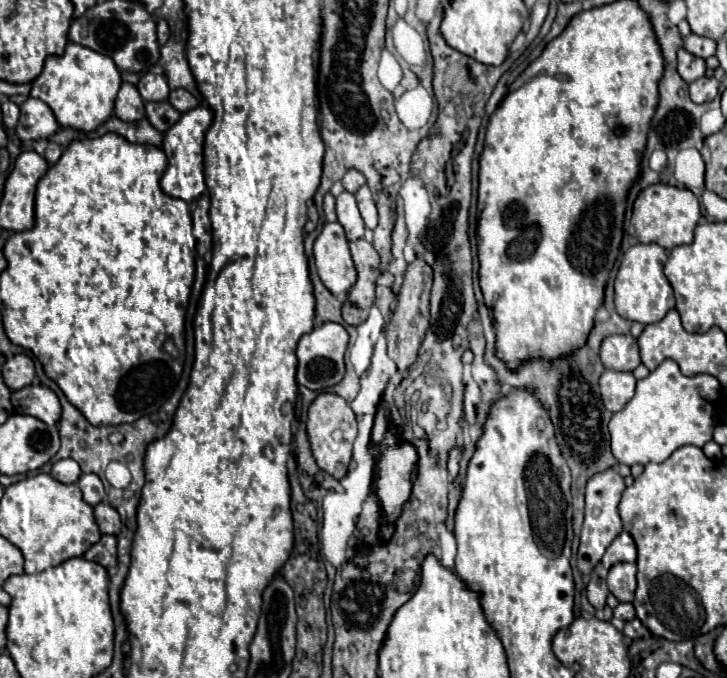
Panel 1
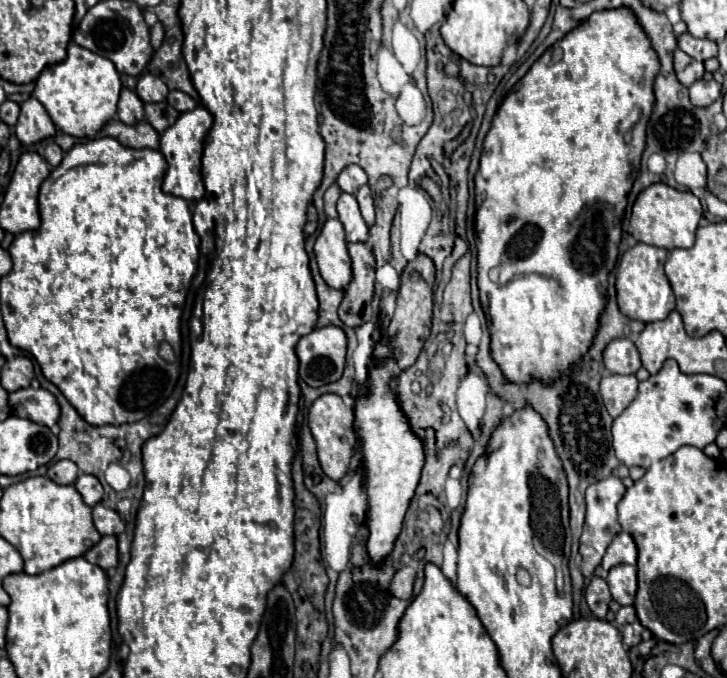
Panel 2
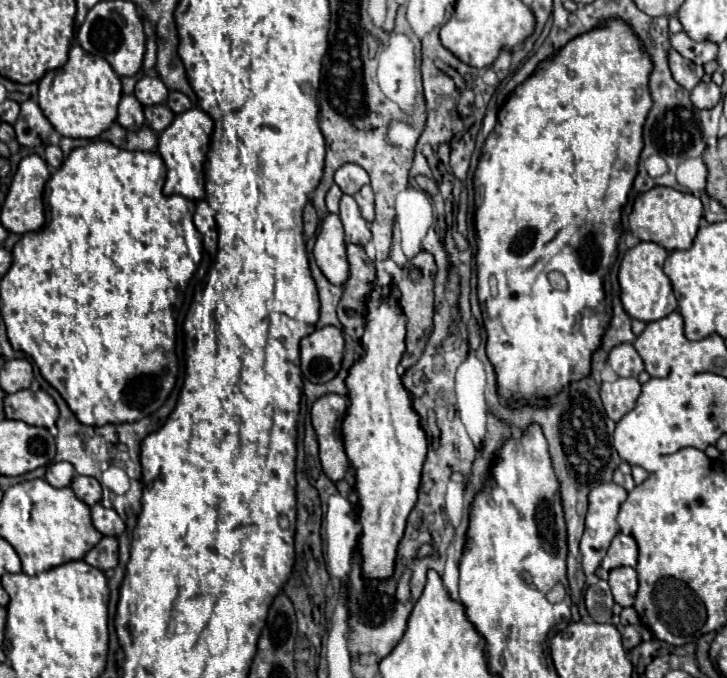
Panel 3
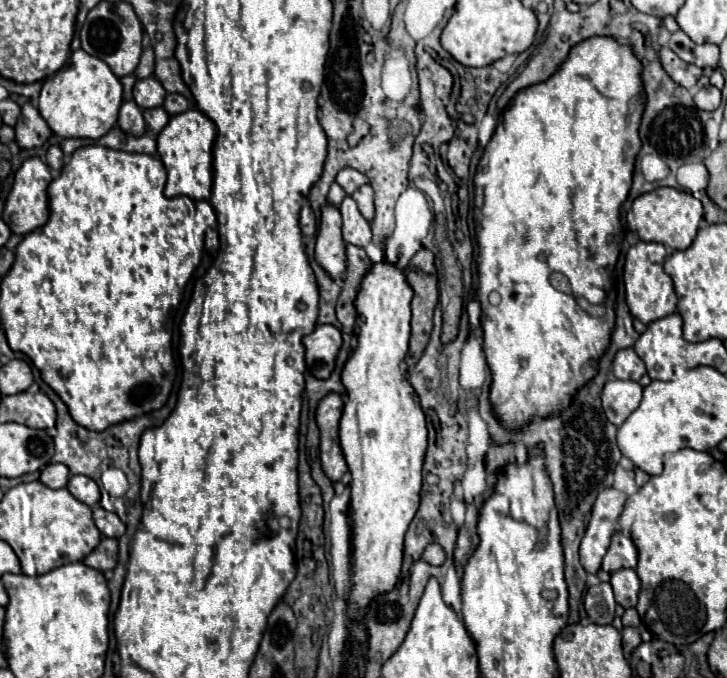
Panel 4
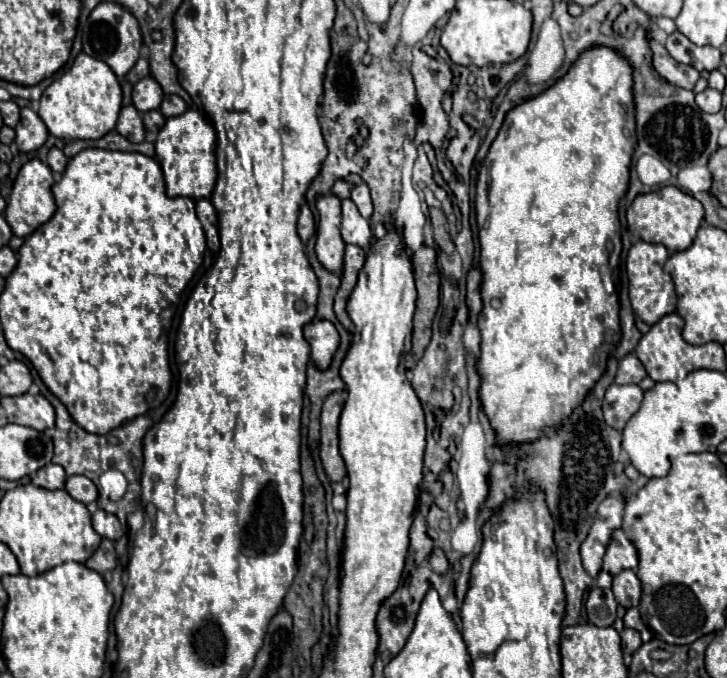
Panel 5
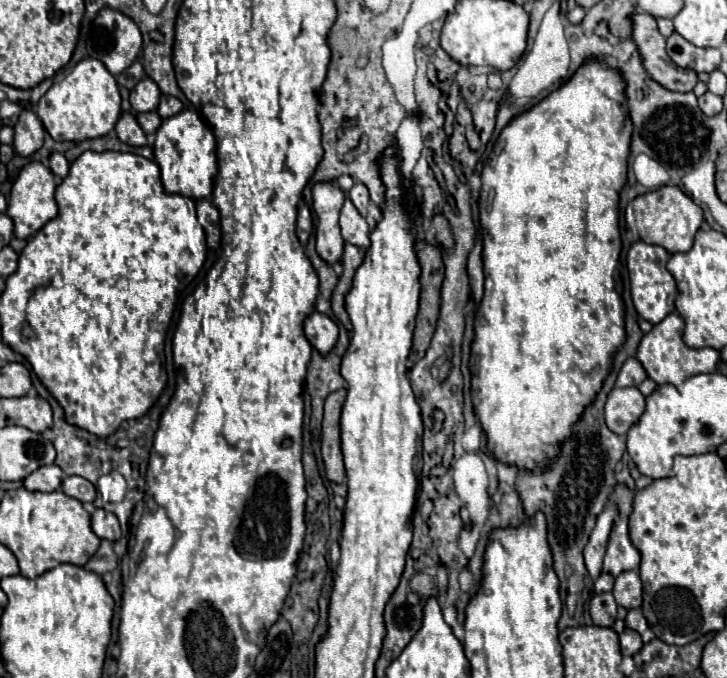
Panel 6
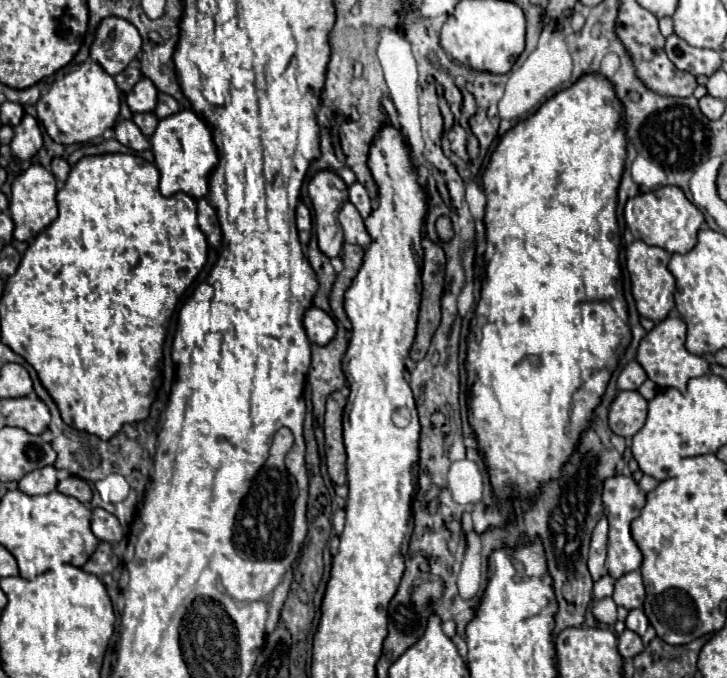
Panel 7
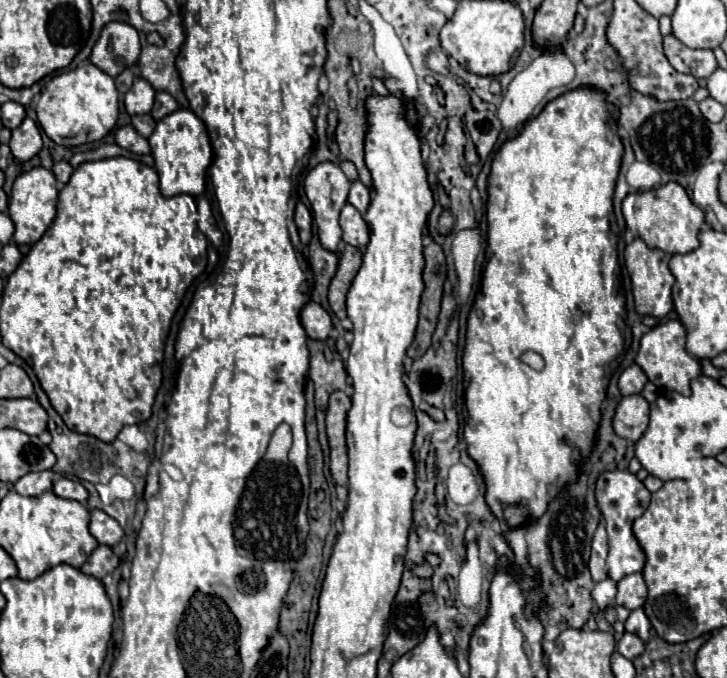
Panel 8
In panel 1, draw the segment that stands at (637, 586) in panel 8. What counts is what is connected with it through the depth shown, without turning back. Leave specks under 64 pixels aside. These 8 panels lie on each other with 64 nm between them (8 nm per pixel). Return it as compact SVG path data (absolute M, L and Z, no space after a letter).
M614 564L608 572L606 584L618 602L632 602L636 590L636 564Z

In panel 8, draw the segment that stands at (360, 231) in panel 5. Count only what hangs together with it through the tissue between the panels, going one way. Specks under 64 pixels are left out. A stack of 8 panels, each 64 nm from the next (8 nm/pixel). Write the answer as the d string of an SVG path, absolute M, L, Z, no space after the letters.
M346 204L340 212L340 226L342 226L342 240L350 246L356 246L360 250L364 250L368 246L368 224L362 218L362 214L352 206Z

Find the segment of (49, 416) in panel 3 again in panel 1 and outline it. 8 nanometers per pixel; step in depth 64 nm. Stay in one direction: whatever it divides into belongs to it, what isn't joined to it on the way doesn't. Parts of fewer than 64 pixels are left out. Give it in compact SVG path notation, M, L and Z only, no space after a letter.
M26 386L12 392L12 406L18 414L34 416L44 424L56 424L62 412L58 396L46 386Z

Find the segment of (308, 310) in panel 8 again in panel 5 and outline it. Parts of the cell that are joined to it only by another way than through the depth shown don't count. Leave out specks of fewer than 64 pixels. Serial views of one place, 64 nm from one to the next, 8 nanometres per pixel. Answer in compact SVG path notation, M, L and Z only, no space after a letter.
M314 318L310 324L304 326L304 338L308 340L310 348L312 348L312 360L318 368L328 368L332 354L338 348L340 336L336 326L330 320L320 320Z

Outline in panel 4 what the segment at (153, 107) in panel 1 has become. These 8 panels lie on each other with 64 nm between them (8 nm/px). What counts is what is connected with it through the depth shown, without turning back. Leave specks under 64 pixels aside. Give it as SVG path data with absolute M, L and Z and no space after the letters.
M158 106L158 108L150 108L150 110L144 110L146 126L148 126L148 130L152 130L154 134L158 134L158 132L166 126L168 118L170 118L170 116L166 114L166 110L164 110L162 106Z

